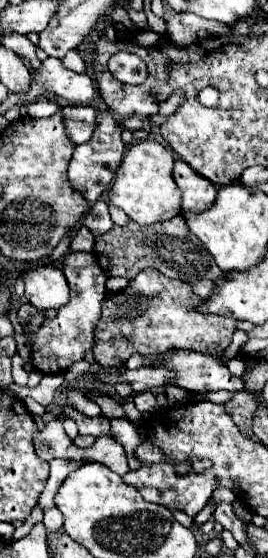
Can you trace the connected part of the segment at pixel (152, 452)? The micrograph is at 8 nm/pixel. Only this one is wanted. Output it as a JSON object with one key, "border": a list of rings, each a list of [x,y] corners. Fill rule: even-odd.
{"border":[[[148,441],[140,443],[140,447],[134,451],[134,457],[142,463],[160,463],[160,461],[166,461],[166,453],[162,453],[158,447],[150,445]]]}

